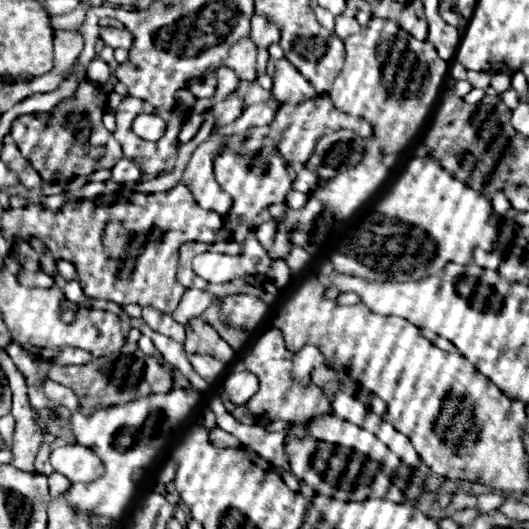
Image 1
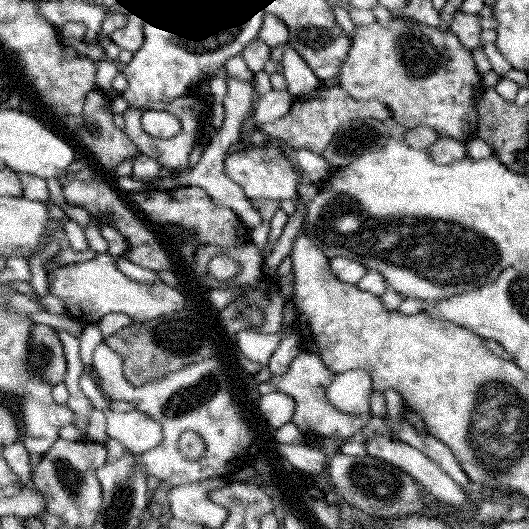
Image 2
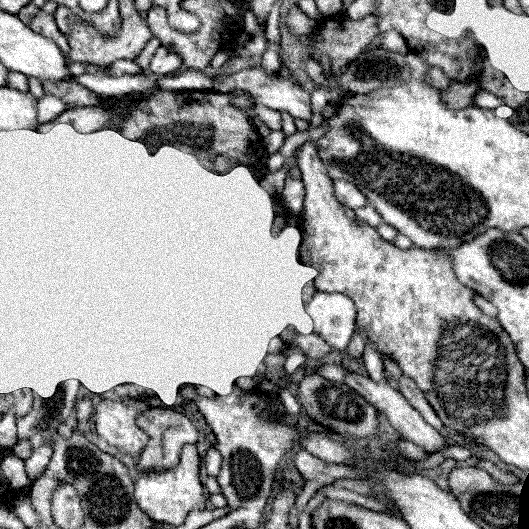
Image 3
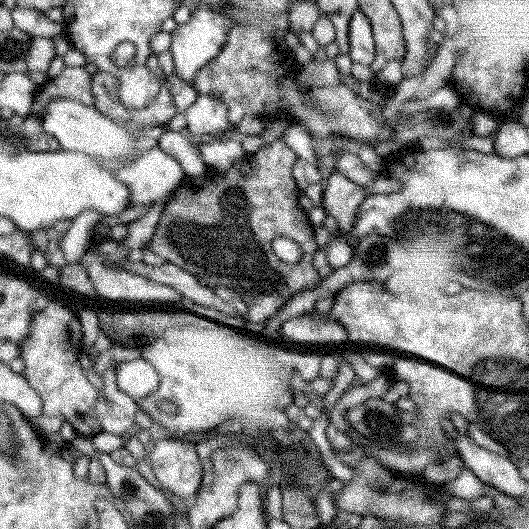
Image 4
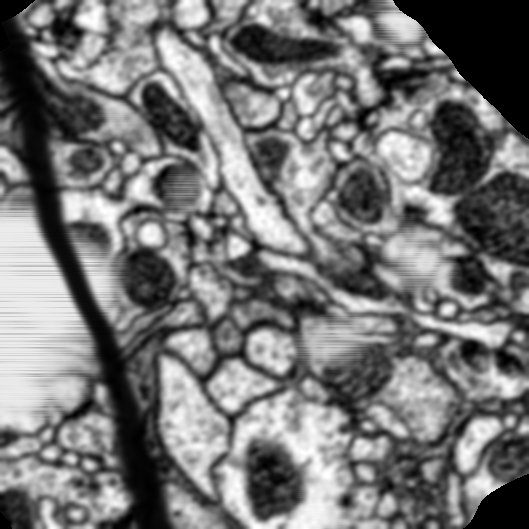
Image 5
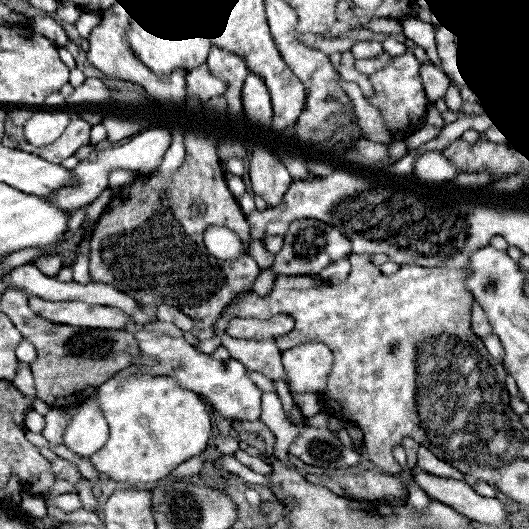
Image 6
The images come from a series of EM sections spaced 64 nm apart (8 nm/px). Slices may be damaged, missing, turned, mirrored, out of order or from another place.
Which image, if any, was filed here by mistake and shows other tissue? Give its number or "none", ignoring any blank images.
5

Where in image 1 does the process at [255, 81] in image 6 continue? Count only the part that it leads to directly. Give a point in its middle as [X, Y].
[291, 87]

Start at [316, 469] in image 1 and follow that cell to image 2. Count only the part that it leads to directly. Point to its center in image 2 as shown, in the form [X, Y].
[375, 487]

